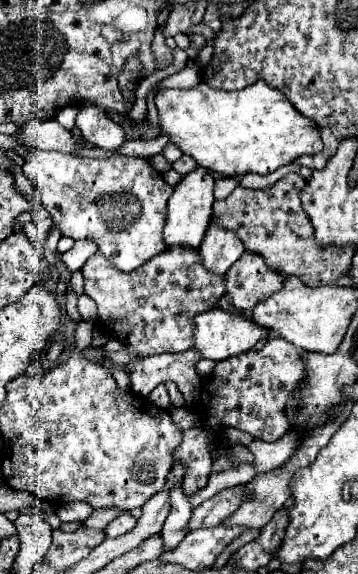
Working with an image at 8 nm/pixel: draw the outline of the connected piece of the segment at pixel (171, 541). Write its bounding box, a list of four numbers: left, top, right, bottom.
[162,486,192,550]

